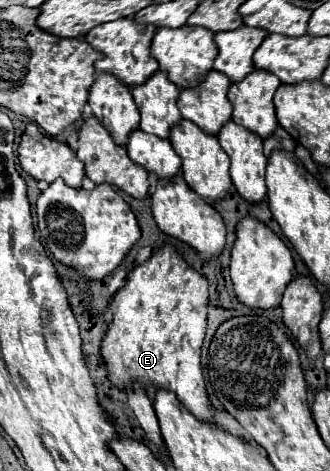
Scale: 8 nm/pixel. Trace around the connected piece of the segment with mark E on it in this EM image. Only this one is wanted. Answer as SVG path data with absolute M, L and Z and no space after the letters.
M164 245L144 265L134 267L126 285L112 297L110 309L112 321L102 337L100 355L112 385L118 389L140 387L146 395L168 389L198 421L212 423L212 403L200 363L208 311L206 277L188 267L174 247Z

